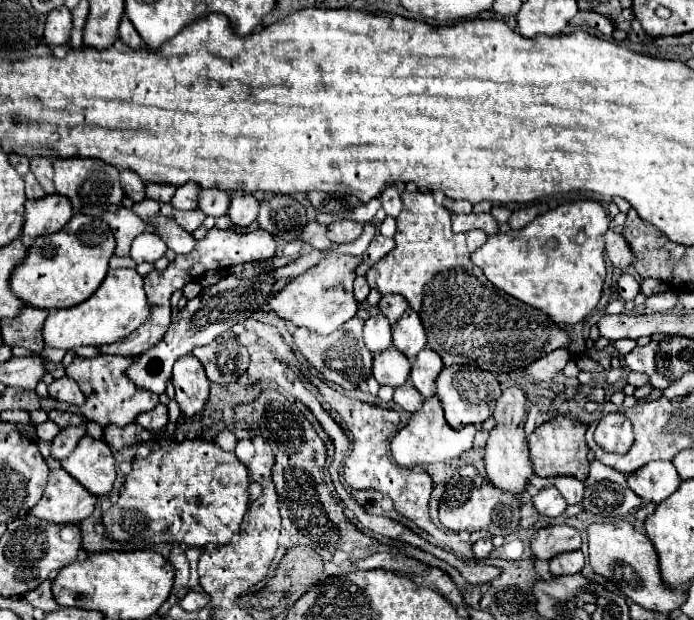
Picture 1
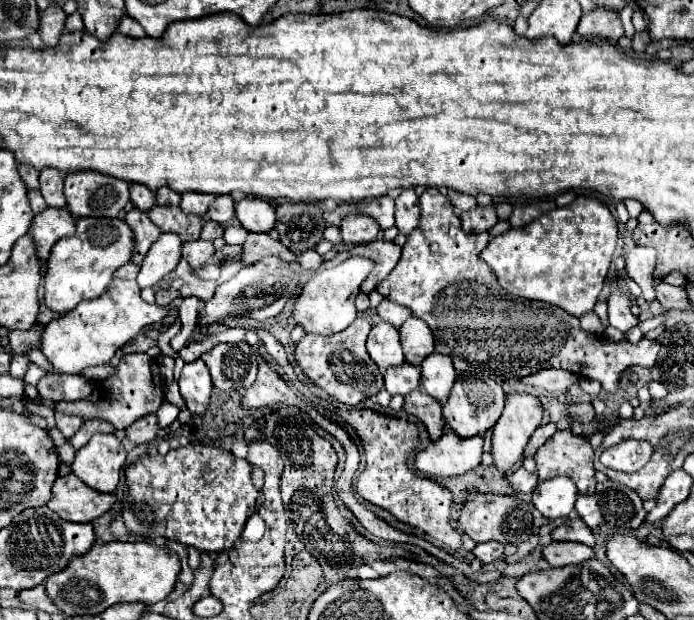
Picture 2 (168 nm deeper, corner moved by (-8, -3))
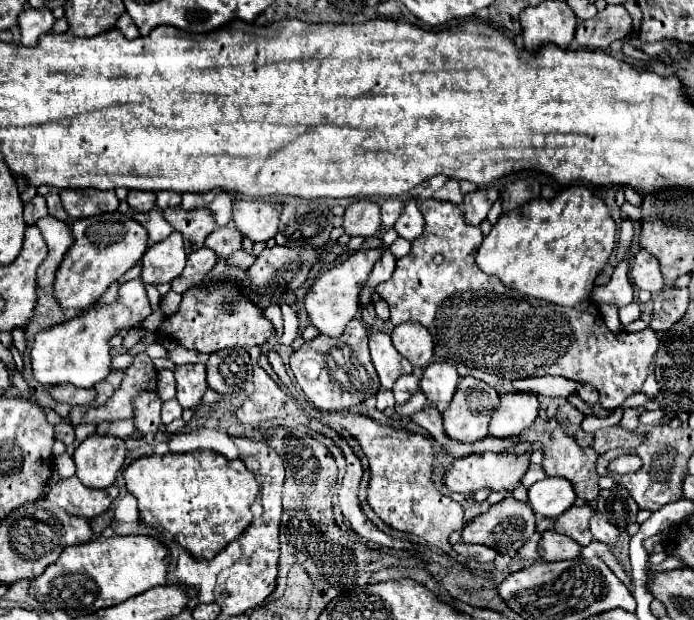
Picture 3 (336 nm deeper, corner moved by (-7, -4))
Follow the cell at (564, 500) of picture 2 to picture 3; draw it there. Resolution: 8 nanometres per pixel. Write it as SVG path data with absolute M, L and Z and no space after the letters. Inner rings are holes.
M547 477L529 487L529 503L537 515L559 517L575 503L575 491L569 481L561 477Z

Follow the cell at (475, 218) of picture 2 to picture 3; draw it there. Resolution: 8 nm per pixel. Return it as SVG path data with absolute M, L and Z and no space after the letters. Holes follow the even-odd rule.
M493 187L479 189L479 191L475 191L475 193L465 195L465 201L463 201L463 205L461 205L463 211L465 211L465 221L467 221L469 225L479 225L479 223L487 217L491 205L493 205L497 199L499 199L499 193L497 193L497 189L493 189Z

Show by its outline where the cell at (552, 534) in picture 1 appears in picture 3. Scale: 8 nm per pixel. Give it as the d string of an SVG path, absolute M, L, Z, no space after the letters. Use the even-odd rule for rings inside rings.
M573 505L561 517L557 517L555 531L569 535L571 539L575 539L579 545L585 547L593 541L593 535L589 531L589 517L591 515L593 515L591 505Z

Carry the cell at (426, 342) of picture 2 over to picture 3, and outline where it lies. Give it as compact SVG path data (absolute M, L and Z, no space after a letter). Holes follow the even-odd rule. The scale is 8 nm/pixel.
M401 323L391 333L395 349L417 369L425 369L433 357L433 339L419 323Z

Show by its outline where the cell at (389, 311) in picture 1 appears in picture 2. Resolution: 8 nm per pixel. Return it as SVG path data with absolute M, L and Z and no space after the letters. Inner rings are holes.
M382 300L382 304L378 306L378 316L380 316L384 322L390 322L392 326L400 328L400 326L412 316L412 312L410 312L410 308L406 308L406 306L394 304L394 302L390 302L390 300Z

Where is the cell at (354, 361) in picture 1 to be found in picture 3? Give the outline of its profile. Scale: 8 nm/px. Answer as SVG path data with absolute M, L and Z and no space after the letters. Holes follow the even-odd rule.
M353 319L347 329L343 331L341 337L333 339L333 337L325 337L325 335L319 335L311 341L305 341L303 347L299 351L295 351L291 355L291 371L299 383L299 387L305 391L307 399L317 407L317 409L323 409L323 411L345 411L353 405L359 405L363 403L367 397L373 397L377 395L379 391L379 381L377 381L377 371L373 369L373 363L371 363L371 355L369 355L369 345L367 345L367 327Z

